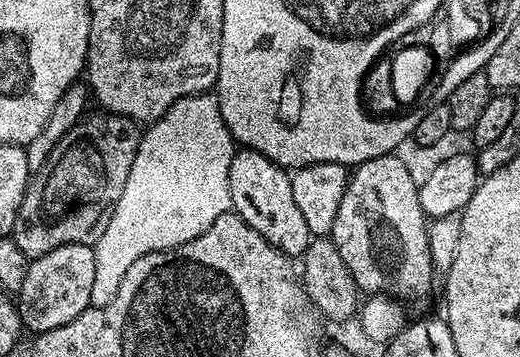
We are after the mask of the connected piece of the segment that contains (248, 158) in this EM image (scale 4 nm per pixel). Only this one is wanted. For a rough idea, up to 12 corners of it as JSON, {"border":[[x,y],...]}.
{"border":[[241,147],[228,185],[259,239],[289,258],[314,237],[285,169]]}

